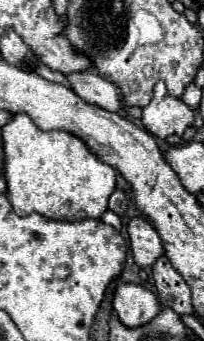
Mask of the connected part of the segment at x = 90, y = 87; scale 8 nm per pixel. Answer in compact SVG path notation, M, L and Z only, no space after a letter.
M94 69L84 73L74 73L66 77L74 89L74 93L90 105L100 109L118 113L122 109L122 91L114 83L100 77Z

